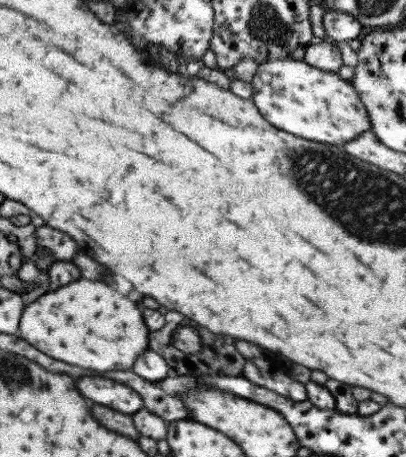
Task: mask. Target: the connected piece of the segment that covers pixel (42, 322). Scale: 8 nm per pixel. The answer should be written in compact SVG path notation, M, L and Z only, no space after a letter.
M79 279L27 304L19 335L45 355L91 371L125 371L147 349L147 327L133 301L109 289L101 281Z

